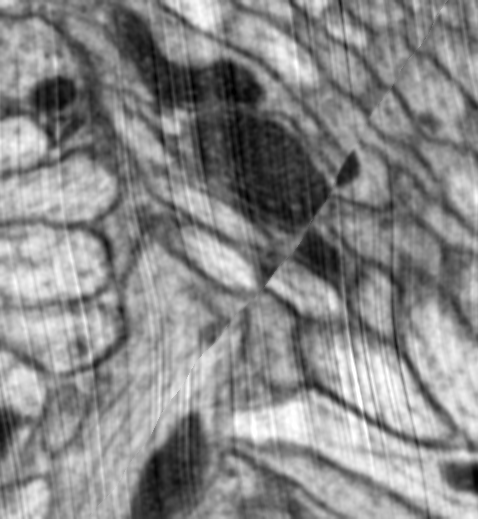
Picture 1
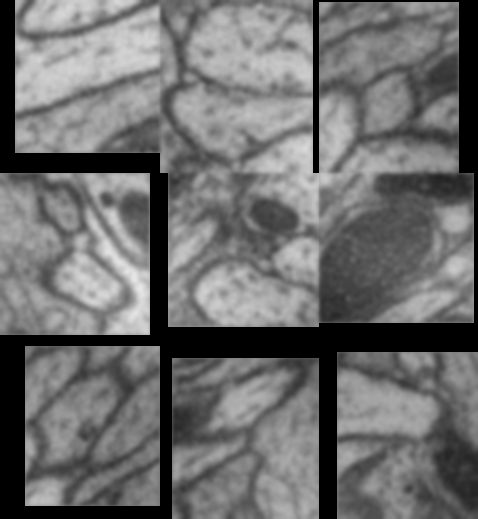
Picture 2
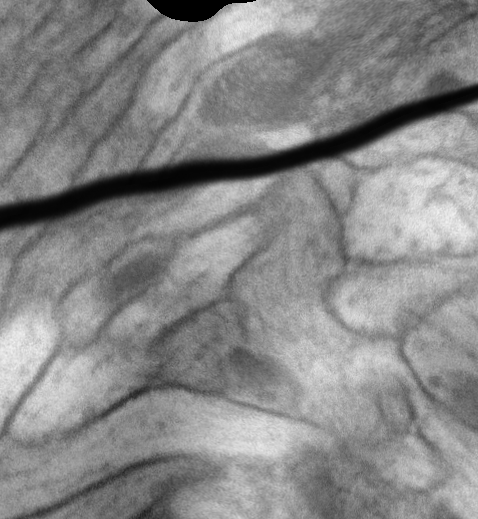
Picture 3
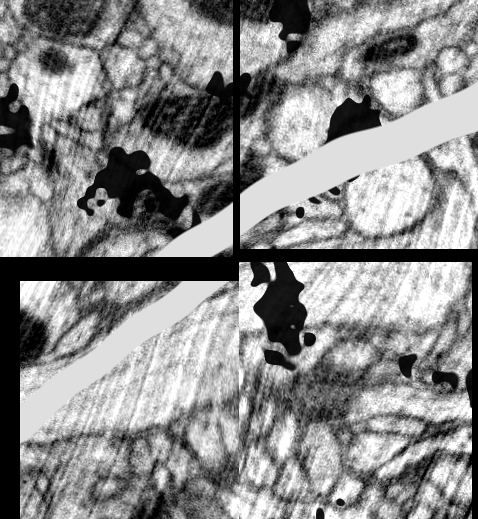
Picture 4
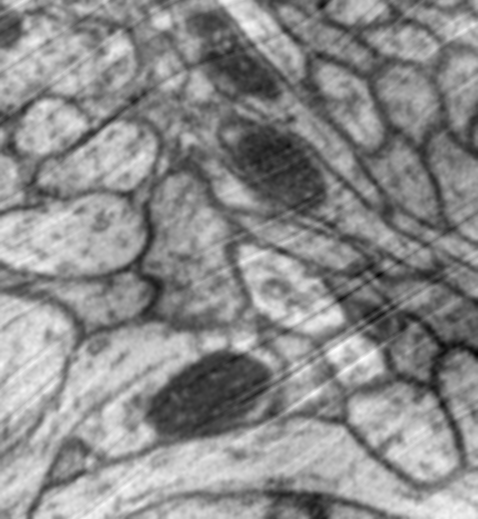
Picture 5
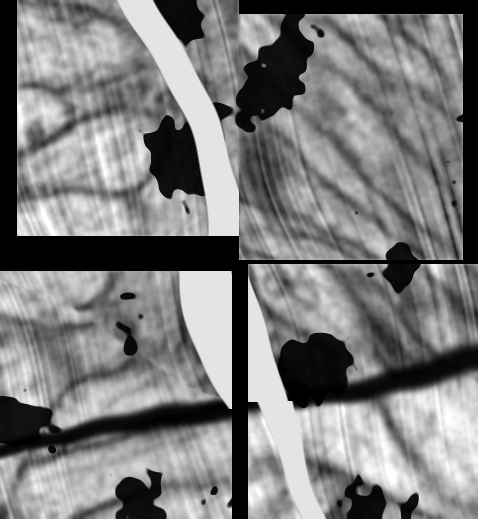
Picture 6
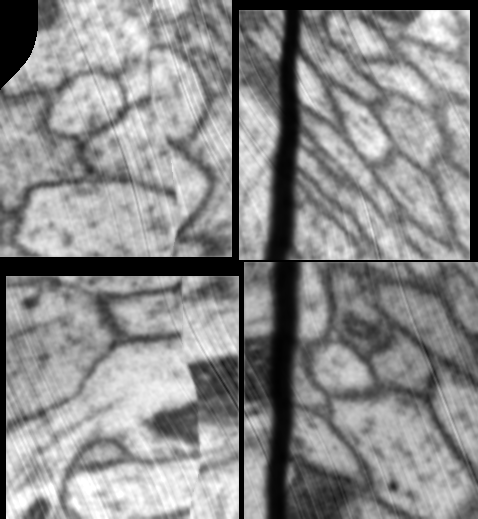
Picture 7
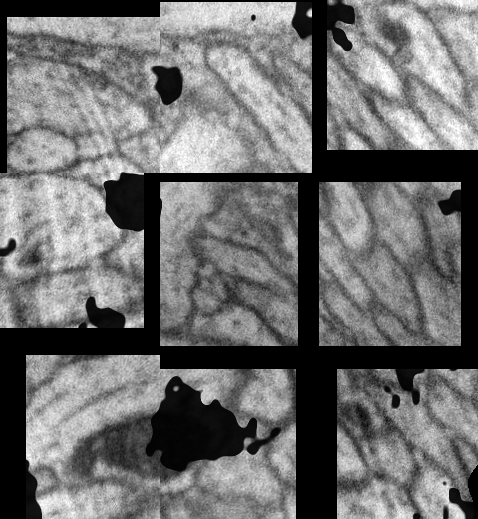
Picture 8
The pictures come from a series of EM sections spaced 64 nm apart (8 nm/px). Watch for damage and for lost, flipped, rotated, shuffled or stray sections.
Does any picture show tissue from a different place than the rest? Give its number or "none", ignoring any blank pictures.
4

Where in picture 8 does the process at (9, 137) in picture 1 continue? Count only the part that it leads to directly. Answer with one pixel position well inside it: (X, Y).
(42, 150)

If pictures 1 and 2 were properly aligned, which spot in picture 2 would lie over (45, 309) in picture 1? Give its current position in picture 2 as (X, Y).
(248, 97)

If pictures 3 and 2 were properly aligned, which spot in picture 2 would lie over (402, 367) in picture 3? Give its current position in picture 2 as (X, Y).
(74, 178)

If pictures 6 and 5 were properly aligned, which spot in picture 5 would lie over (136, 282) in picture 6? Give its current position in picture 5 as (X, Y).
(181, 244)

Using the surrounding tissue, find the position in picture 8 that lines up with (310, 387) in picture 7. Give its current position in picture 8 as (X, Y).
(257, 463)

